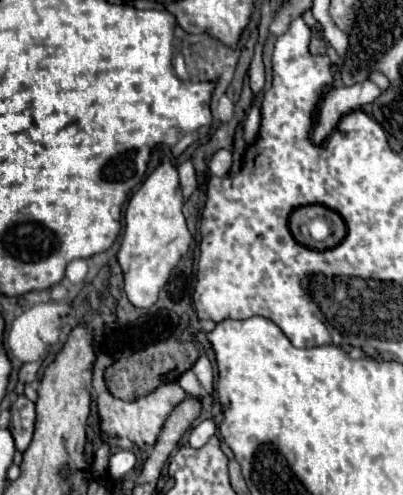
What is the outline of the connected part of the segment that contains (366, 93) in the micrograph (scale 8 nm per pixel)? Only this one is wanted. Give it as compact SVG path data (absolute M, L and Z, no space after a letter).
M370 80L354 84L354 86L342 86L342 88L332 86L330 90L326 90L318 104L316 122L312 130L312 142L322 144L324 138L336 128L338 120L344 114L358 110L364 104L374 102L378 96L380 96L380 88Z

